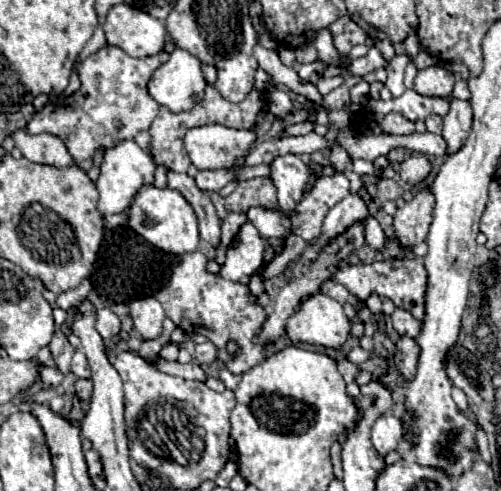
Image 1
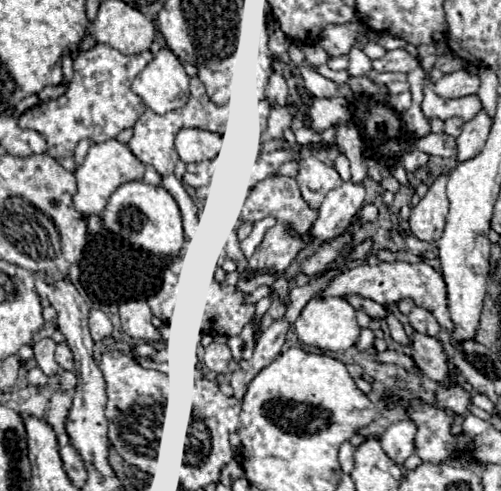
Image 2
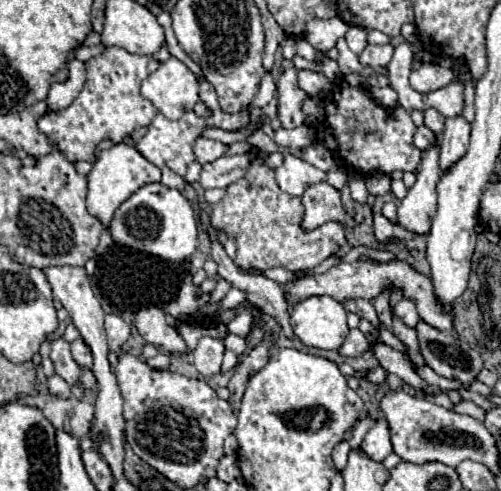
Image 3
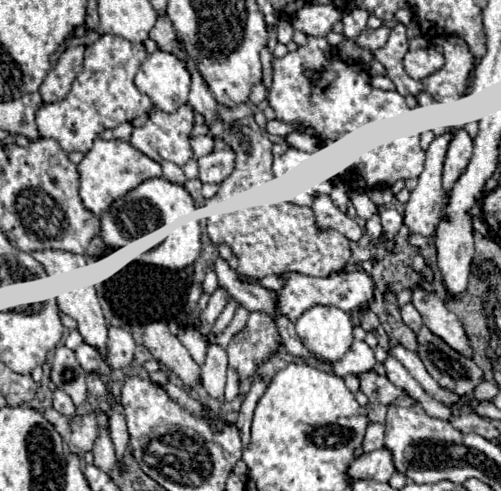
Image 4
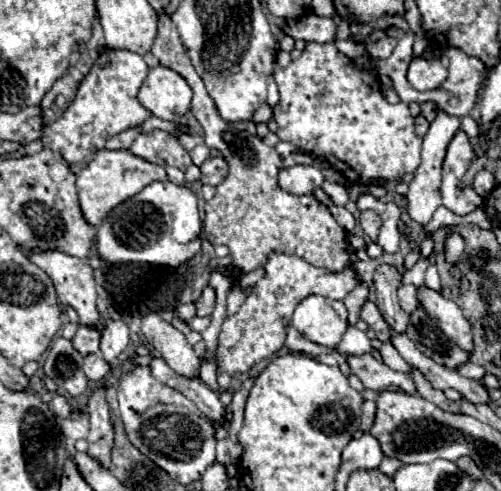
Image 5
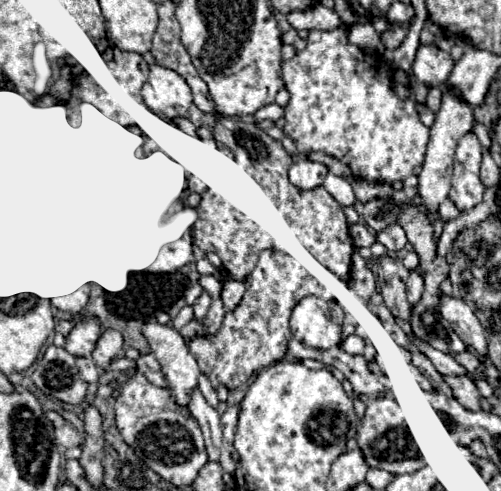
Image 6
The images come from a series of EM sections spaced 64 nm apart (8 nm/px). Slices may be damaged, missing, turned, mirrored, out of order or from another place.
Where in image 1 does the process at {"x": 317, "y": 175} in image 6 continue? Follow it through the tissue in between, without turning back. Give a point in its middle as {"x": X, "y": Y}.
{"x": 289, "y": 173}

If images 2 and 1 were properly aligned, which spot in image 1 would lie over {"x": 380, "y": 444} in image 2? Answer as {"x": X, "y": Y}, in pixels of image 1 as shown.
{"x": 365, "y": 441}

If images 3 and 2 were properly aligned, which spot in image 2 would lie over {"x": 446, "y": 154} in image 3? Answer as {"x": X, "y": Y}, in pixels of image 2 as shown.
{"x": 461, "y": 157}

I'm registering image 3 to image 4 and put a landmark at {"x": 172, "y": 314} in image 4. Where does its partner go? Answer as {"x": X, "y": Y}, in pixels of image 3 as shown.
{"x": 168, "y": 304}

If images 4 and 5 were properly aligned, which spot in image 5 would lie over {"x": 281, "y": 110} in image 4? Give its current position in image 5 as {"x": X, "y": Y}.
{"x": 285, "y": 121}

